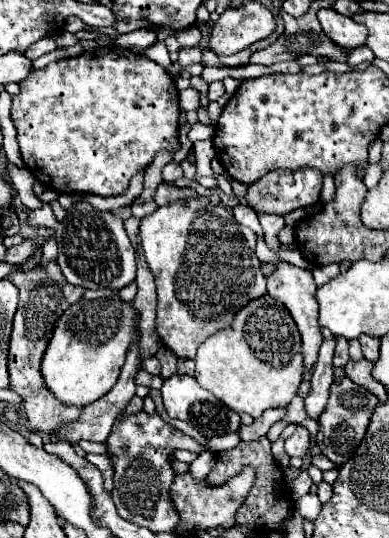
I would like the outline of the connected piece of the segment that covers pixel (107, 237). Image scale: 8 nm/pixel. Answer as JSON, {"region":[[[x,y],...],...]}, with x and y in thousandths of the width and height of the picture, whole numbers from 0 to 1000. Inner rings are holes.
{"region":[[[195,375],[185,390],[175,390],[159,413],[139,409],[139,398],[123,379],[113,379],[98,390],[72,390],[67,398],[72,398],[67,401],[72,420],[98,424],[98,413],[108,413],[113,424],[139,428],[149,450],[149,491],[159,498],[165,517],[180,528],[231,535],[231,539],[257,539],[257,535],[308,539],[344,524],[350,513],[344,461],[324,439],[314,405],[303,405],[298,398],[252,394],[221,375]]]}

